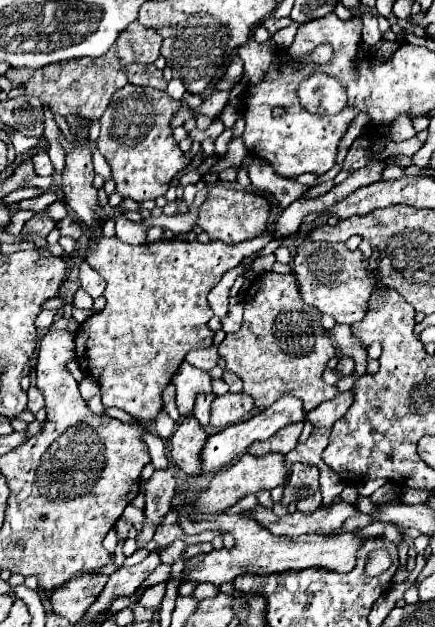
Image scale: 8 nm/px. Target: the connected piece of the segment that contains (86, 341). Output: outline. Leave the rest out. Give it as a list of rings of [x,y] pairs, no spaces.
[[[87,128],[77,134],[79,144],[73,146],[71,154],[67,154],[61,188],[71,214],[79,216],[81,224],[91,232],[85,262],[107,282],[103,292],[107,306],[79,326],[75,334],[75,360],[85,374],[97,380],[103,406],[117,406],[143,424],[155,422],[155,416],[163,408],[163,390],[171,384],[187,352],[213,344],[213,332],[207,328],[211,312],[207,294],[219,284],[221,276],[229,268],[241,264],[243,258],[261,250],[269,240],[295,234],[305,216],[323,214],[351,190],[377,182],[385,168],[383,162],[371,160],[369,168],[351,172],[345,182],[333,186],[327,194],[317,198],[299,198],[289,204],[279,216],[273,232],[265,232],[263,236],[235,246],[223,244],[221,240],[211,240],[207,244],[197,240],[159,240],[153,244],[131,246],[121,242],[117,236],[107,238],[99,234],[93,238],[93,232],[103,226],[105,214],[97,198],[97,190],[93,188],[93,162],[89,146],[85,144],[87,138]]]

